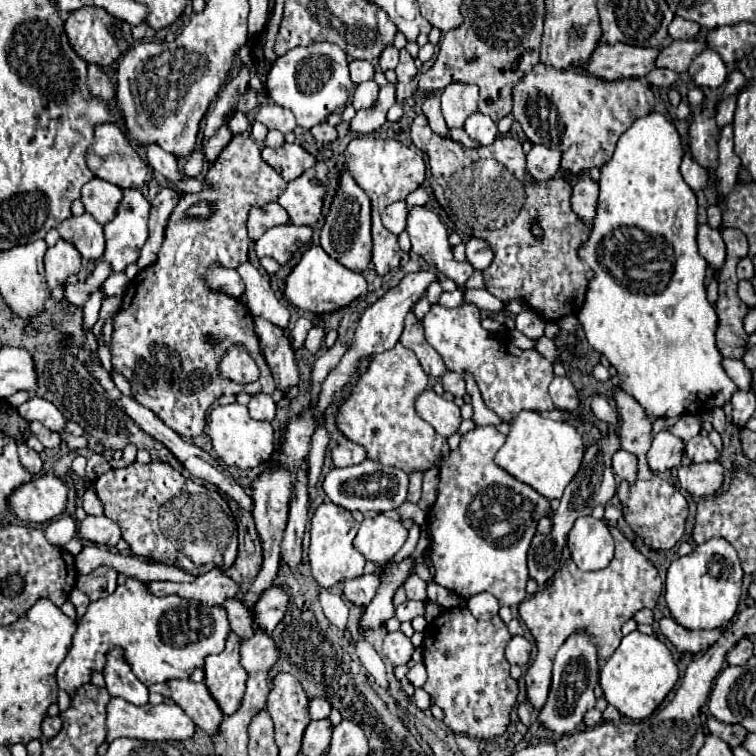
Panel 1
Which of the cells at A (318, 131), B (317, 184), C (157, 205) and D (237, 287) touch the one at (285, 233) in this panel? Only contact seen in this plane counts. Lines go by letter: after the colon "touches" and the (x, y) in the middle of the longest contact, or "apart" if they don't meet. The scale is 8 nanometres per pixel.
A: apart
B: touches (301, 225)
C: apart
D: apart

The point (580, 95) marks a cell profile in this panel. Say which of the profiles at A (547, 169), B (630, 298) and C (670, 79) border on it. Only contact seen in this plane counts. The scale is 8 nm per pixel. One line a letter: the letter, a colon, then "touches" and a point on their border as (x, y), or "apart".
A: touches (553, 149)
B: touches (622, 134)
C: touches (649, 84)

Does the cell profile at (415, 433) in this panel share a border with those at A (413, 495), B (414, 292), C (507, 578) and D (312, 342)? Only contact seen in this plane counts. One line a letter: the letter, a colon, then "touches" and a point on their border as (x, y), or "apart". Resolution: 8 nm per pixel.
A: touches (415, 472)
B: touches (382, 351)
C: touches (445, 458)
D: apart

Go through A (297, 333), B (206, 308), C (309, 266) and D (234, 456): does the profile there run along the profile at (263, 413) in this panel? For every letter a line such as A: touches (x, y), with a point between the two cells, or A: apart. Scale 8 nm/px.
A: apart
B: touches (262, 392)
C: apart
D: touches (255, 418)

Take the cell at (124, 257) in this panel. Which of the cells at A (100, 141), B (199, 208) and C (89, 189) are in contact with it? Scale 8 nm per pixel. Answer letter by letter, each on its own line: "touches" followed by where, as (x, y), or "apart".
A: touches (130, 187)
B: apart
C: touches (117, 207)

